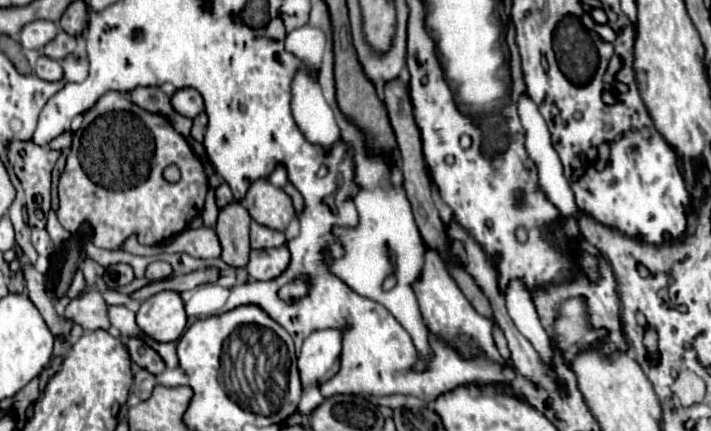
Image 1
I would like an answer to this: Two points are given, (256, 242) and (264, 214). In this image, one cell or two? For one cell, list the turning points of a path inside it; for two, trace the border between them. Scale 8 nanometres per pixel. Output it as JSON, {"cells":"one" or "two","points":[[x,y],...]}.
{"cells":"two","points":[[252,220],[255,220],[257,223],[259,223],[259,225],[269,227],[269,229],[274,229],[280,232],[287,233]]}

